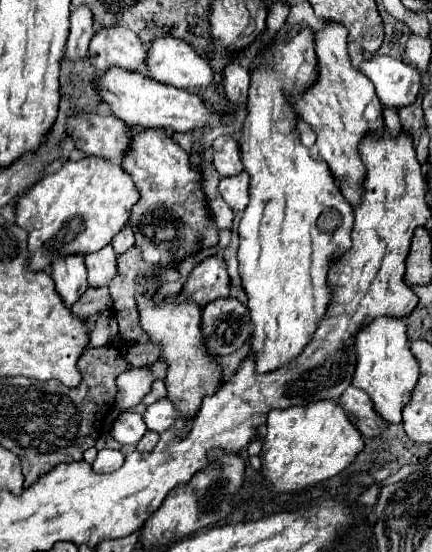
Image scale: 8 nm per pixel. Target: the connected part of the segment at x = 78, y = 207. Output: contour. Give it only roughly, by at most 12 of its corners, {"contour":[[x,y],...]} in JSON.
{"contour":[[83,156],[17,202],[31,270],[91,254],[139,192],[115,162]]}

